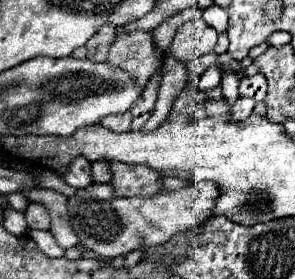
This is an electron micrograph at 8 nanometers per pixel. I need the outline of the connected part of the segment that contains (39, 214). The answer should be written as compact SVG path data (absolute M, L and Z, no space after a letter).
M28 204L26 212L26 222L28 222L28 228L32 230L48 230L50 228L50 216L46 212L46 208L42 208L42 204Z

